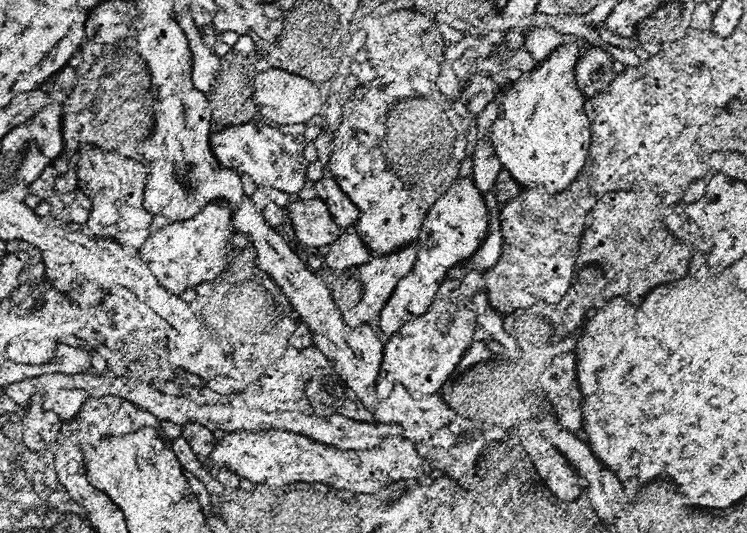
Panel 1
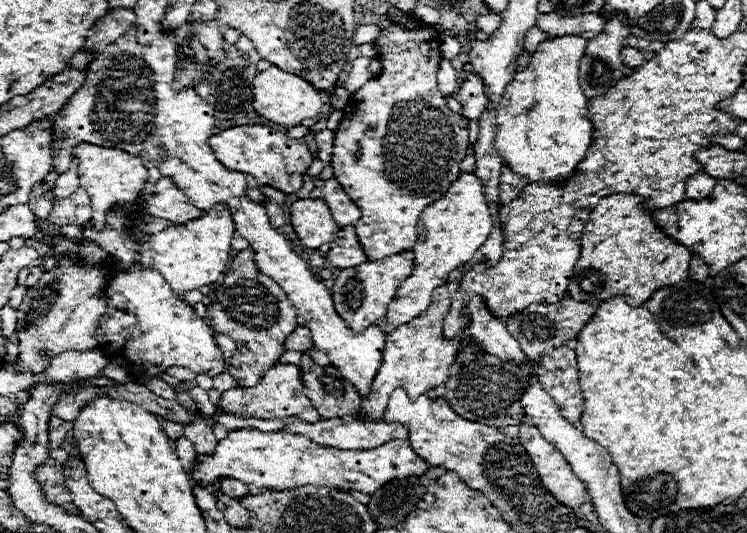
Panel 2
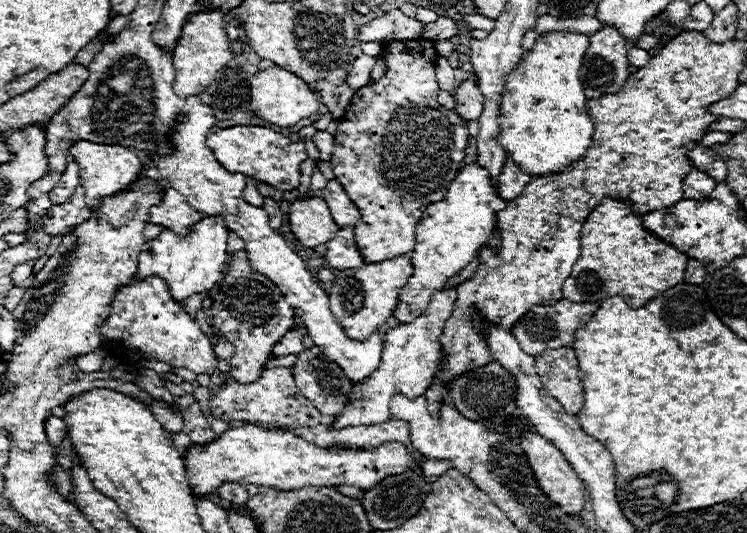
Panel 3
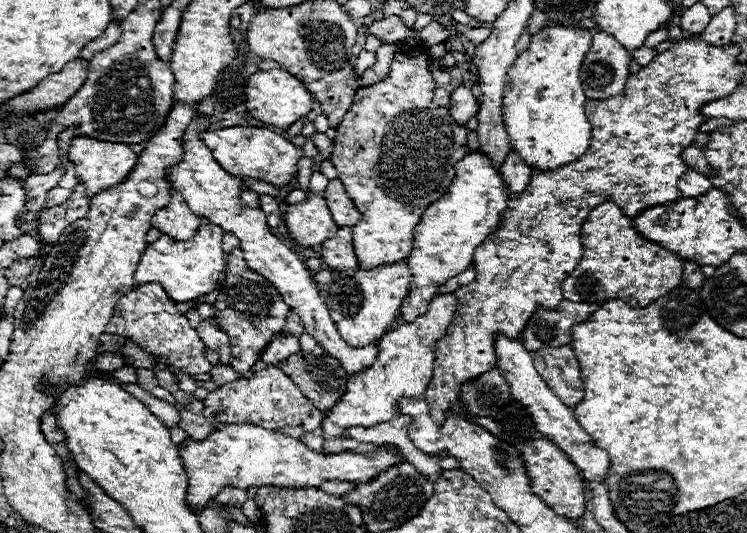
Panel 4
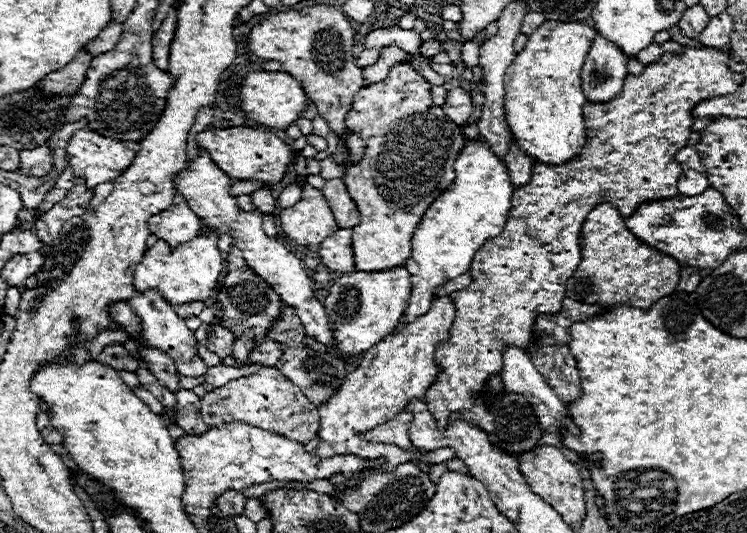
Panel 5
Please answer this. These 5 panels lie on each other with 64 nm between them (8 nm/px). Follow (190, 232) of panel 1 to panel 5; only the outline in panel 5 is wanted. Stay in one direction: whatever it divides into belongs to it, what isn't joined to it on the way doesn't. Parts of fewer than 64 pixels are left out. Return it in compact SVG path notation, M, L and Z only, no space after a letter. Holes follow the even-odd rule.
M216 230L196 236L196 240L190 240L176 248L170 248L166 242L158 240L152 248L146 250L142 262L136 266L134 272L136 290L144 292L148 288L158 288L172 306L210 298L216 292L214 288L218 284L220 272L224 270L224 260L216 242L218 242Z

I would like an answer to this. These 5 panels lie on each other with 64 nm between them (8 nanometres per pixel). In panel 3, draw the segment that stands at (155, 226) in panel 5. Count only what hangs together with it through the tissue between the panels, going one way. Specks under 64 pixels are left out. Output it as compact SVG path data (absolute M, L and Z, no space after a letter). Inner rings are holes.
M158 182L158 184L160 188L164 188L164 202L156 204L156 208L150 208L150 222L162 224L164 228L184 236L194 222L204 218L204 214L196 212L188 204L188 200L178 190L170 188L166 182Z

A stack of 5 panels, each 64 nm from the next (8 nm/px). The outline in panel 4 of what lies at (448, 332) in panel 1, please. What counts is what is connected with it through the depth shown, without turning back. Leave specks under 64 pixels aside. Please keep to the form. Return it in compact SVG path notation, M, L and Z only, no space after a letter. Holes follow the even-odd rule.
M436 294L432 298L432 304L428 306L428 312L414 322L400 324L398 328L386 332L378 342L378 360L372 368L358 376L350 376L346 394L340 398L340 402L326 414L326 420L322 422L324 430L324 448L322 452L360 452L360 454L372 454L380 446L374 444L360 444L356 440L344 438L344 430L352 426L364 426L370 428L380 422L388 422L394 418L394 402L402 396L406 398L420 398L430 380L432 380L432 364L434 364L434 352L436 352L436 340L440 340L446 334L446 326L452 322L456 312L456 296L454 294Z

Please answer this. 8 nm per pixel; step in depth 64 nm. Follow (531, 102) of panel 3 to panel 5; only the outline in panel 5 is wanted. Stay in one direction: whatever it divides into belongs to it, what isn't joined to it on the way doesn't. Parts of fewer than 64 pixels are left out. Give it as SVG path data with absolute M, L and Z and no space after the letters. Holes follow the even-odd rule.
M546 20L540 28L536 28L526 42L526 48L518 52L512 66L508 66L506 72L506 124L520 148L532 156L534 162L540 164L562 164L578 156L582 152L584 140L586 140L586 122L582 114L582 106L586 102L586 96L580 86L580 70L584 64L584 58L596 38L596 30L588 24L572 22L562 24L554 20Z

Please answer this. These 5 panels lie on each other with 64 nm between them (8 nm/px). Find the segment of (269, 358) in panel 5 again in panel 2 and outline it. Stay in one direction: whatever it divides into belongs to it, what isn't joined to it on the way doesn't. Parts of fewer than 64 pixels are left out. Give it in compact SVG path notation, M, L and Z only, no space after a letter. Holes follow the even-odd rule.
M296 326L294 332L288 336L288 340L284 342L284 348L288 350L298 350L298 352L304 352L304 350L310 350L312 348L312 340L310 340L310 330L306 326Z

